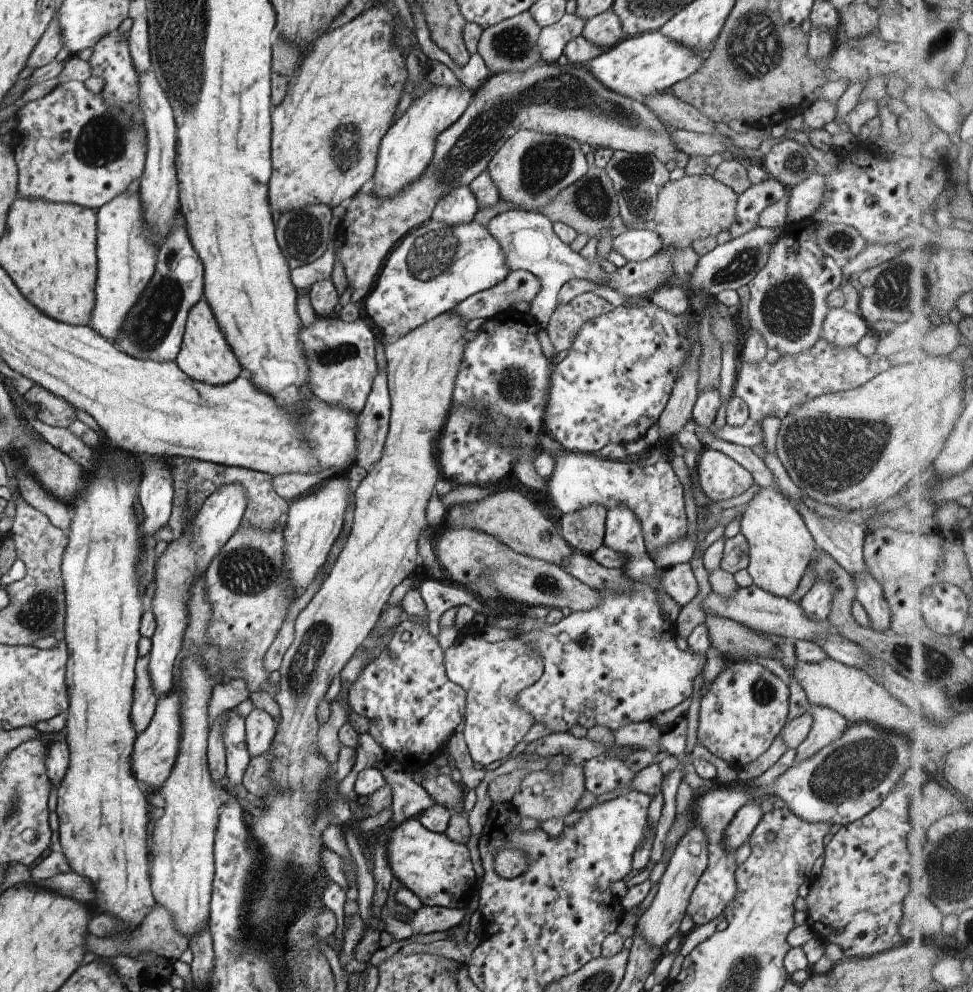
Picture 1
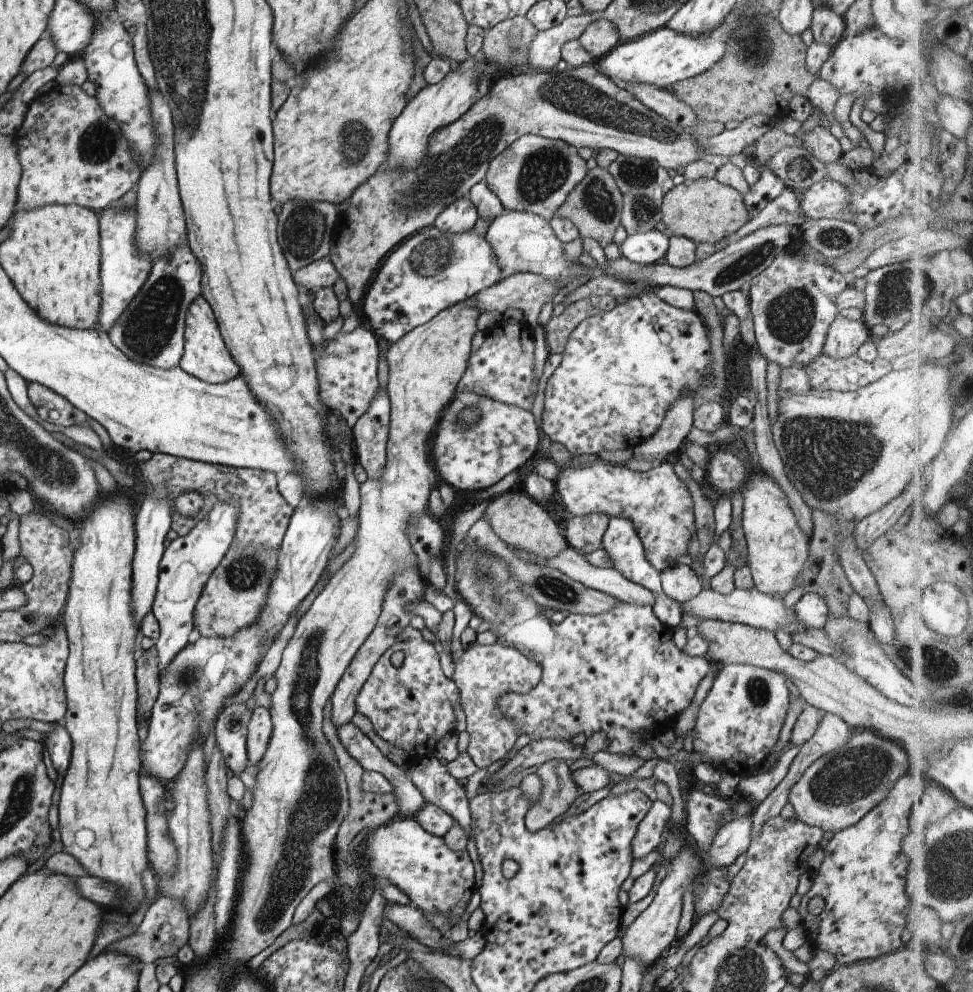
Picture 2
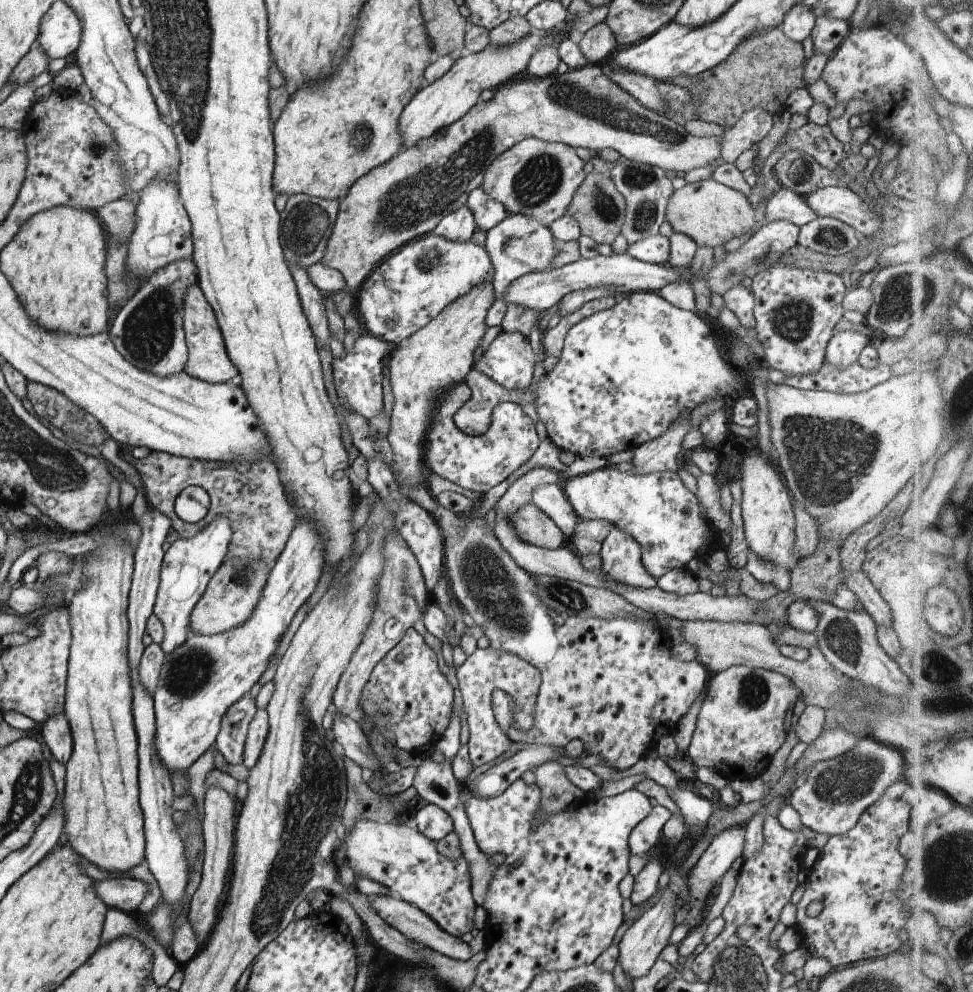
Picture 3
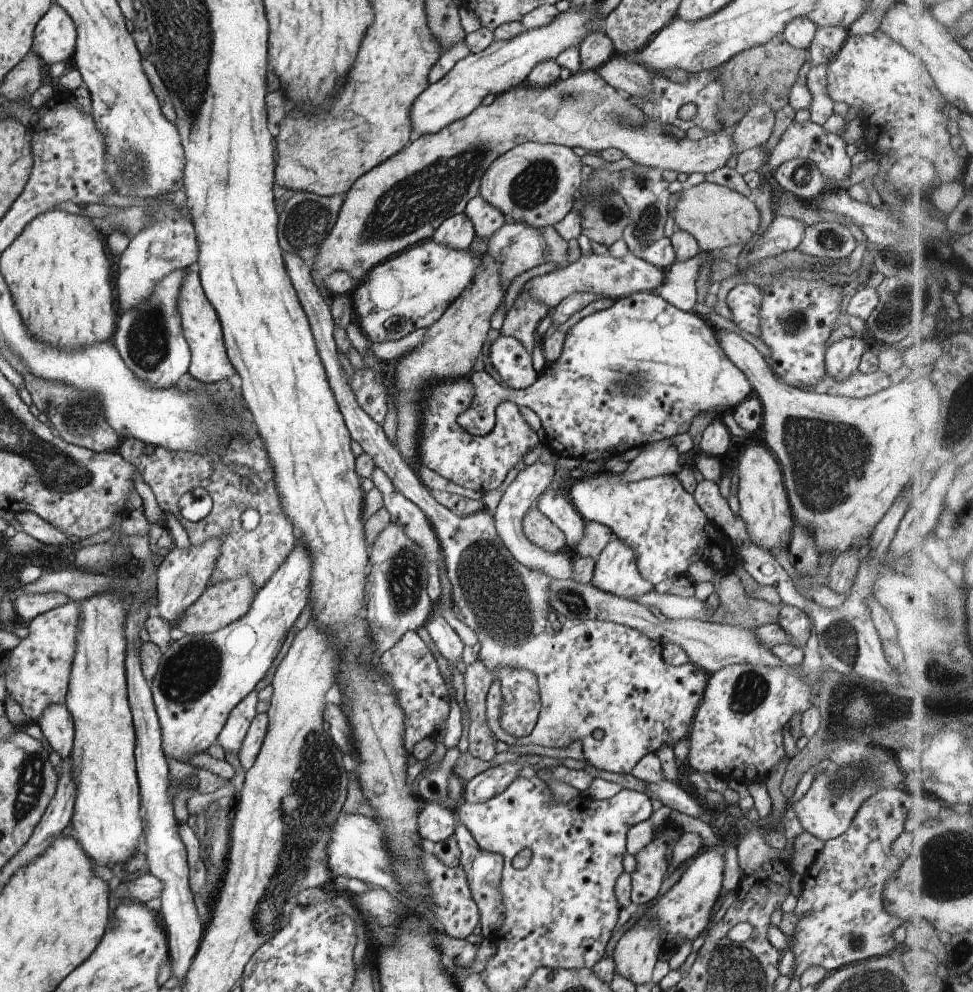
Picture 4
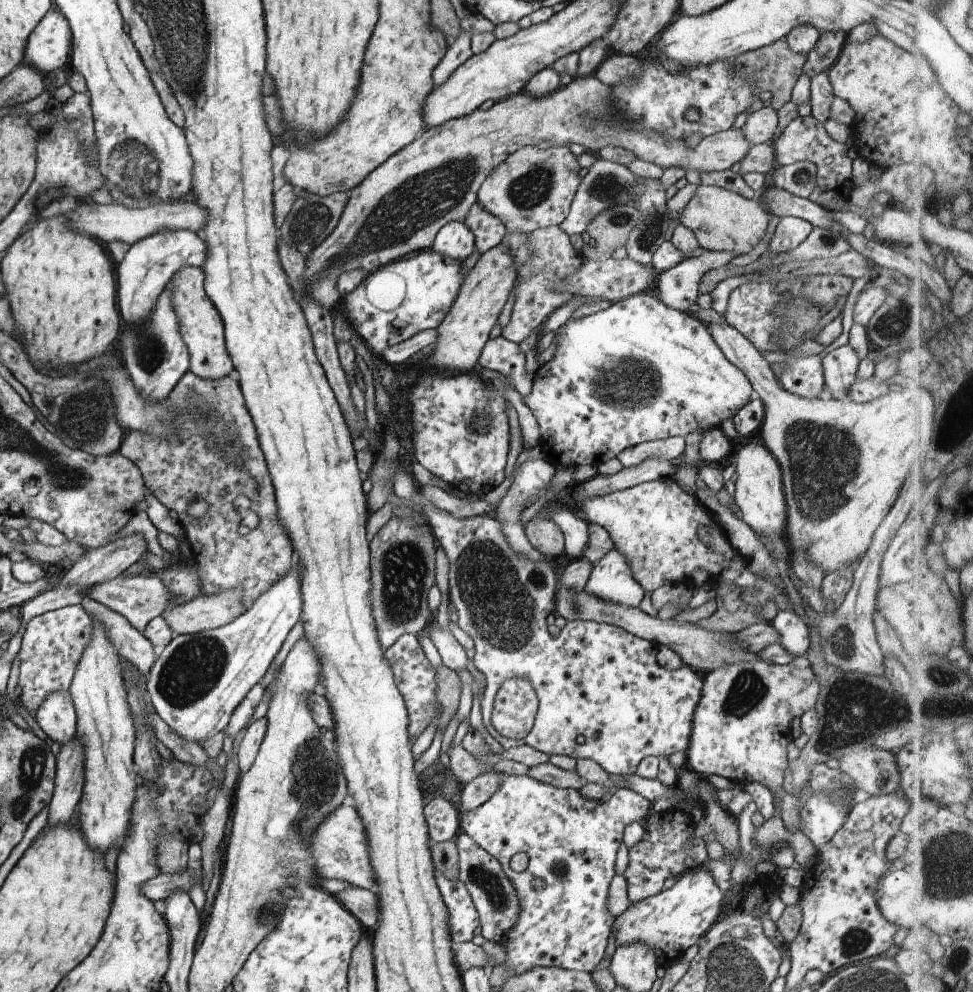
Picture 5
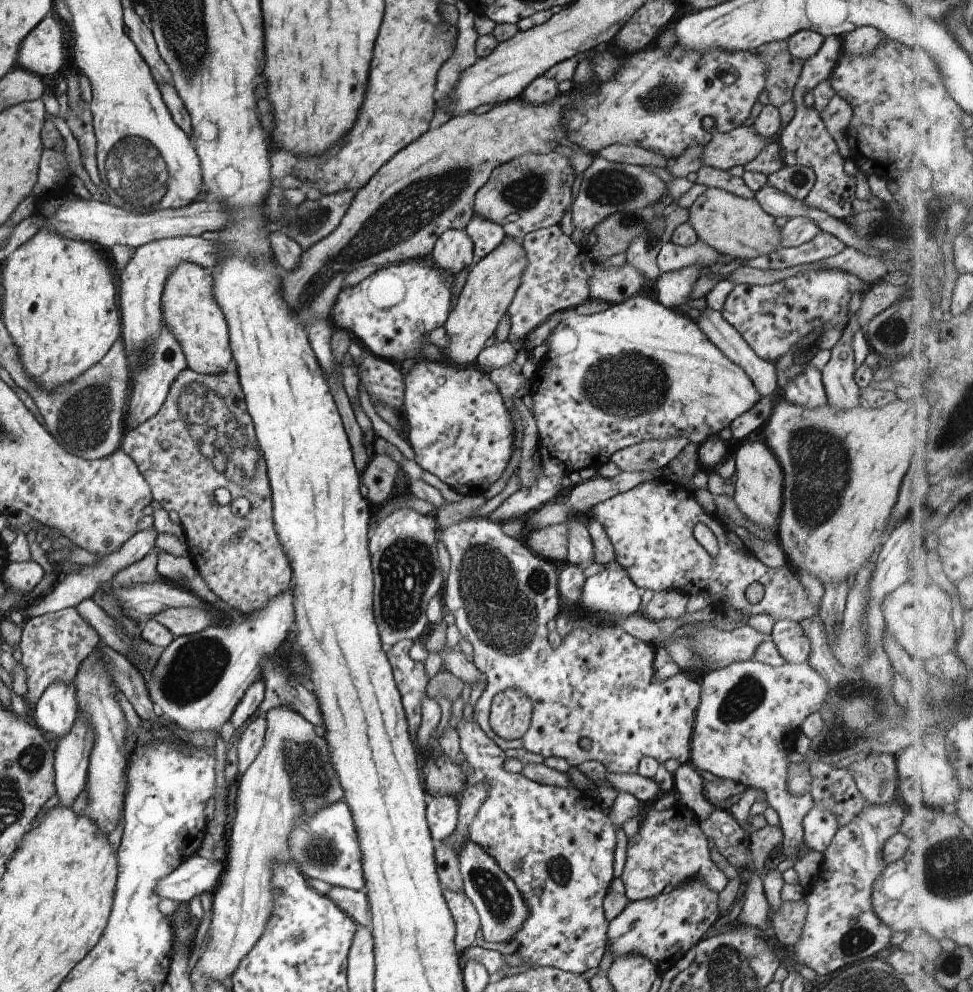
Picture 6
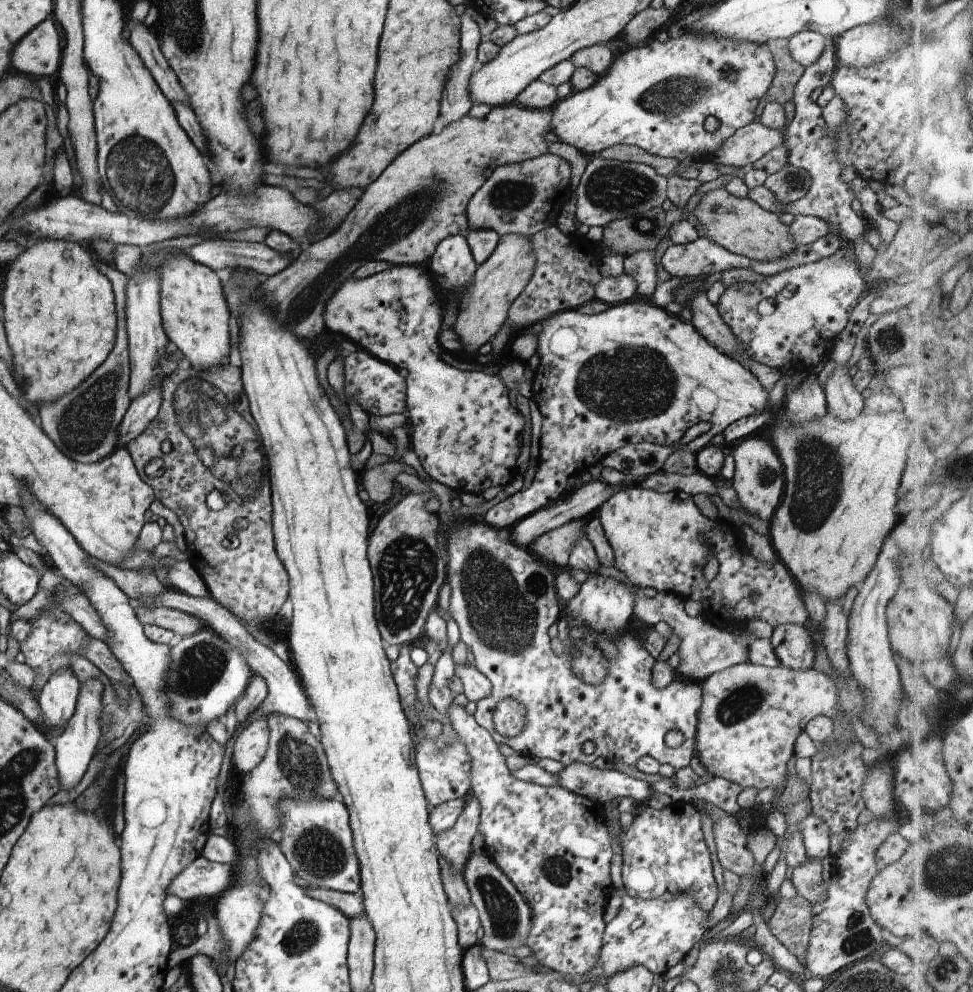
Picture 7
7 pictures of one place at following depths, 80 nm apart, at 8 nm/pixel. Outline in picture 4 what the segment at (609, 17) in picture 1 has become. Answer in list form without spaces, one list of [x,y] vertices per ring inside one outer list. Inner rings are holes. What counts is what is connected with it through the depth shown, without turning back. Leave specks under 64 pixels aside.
[[[602,27],[590,32],[577,48],[582,60],[581,70],[597,70],[616,54],[614,42],[603,32]]]

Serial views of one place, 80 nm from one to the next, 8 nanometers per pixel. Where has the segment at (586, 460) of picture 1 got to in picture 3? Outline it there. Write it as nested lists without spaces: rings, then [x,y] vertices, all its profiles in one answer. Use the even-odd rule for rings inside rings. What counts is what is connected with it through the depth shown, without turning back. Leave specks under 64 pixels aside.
[[[606,465],[600,470],[571,478],[564,494],[580,520],[601,519],[615,528],[626,530],[640,544],[642,564],[656,581],[668,570],[685,568],[696,556],[726,550],[730,544],[729,532],[710,528],[702,518],[699,501],[684,487],[677,472],[633,474]]]

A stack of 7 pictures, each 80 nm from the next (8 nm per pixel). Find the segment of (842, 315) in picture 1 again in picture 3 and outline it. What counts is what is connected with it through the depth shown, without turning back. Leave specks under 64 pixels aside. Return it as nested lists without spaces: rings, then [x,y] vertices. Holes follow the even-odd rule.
[[[848,328],[835,330],[825,349],[825,361],[848,368],[850,364],[859,361],[862,350],[869,344],[870,333],[862,334]]]

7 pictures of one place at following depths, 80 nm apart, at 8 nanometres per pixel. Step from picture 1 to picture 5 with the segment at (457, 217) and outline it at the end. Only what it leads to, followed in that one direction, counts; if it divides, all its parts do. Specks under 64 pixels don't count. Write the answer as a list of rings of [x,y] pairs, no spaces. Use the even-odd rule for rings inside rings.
[[[450,222],[440,228],[431,250],[464,263],[472,254],[475,244],[474,232],[465,222]]]

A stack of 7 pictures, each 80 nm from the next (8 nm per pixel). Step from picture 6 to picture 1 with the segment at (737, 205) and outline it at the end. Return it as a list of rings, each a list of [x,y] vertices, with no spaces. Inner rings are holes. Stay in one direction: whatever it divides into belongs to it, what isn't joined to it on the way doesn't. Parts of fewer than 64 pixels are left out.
[[[684,176],[676,182],[666,182],[662,190],[658,190],[654,218],[654,232],[660,236],[666,248],[678,246],[681,243],[691,244],[700,238],[717,238],[720,232],[731,231],[736,221],[736,192],[715,180],[713,176]]]

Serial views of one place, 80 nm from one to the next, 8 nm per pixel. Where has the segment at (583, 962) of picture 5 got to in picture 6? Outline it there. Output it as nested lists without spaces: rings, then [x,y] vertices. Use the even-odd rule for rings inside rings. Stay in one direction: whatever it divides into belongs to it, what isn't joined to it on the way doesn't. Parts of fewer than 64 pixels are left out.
[[[460,718],[455,729],[460,737],[461,751],[470,764],[466,784],[488,784],[487,798],[468,826],[467,839],[478,844],[500,866],[514,882],[528,908],[528,918],[513,937],[518,943],[516,953],[522,959],[522,964],[529,967],[552,967],[578,975],[597,968],[608,946],[609,923],[603,901],[614,879],[617,831],[622,827],[623,820],[636,818],[645,803],[626,792],[619,796],[615,807],[616,817],[613,817],[604,810],[597,796],[573,785],[562,788],[538,784],[521,773],[512,774],[504,770],[507,758],[505,752],[486,736],[473,718]]]

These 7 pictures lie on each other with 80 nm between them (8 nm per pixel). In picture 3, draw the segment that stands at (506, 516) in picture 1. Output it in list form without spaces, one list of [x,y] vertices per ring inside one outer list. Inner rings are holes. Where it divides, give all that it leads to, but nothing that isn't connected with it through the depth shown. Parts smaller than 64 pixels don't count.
[[[532,501],[512,516],[512,526],[518,538],[530,546],[556,550],[565,540],[562,530]]]

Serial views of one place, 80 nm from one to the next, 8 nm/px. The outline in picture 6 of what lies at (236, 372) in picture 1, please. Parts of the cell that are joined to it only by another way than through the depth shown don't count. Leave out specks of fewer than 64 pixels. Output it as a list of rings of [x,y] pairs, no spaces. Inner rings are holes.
[[[182,262],[178,264],[164,286],[161,296],[163,322],[178,340],[187,368],[204,375],[226,372],[232,362],[228,326],[218,302],[212,296],[212,274],[204,267]]]

